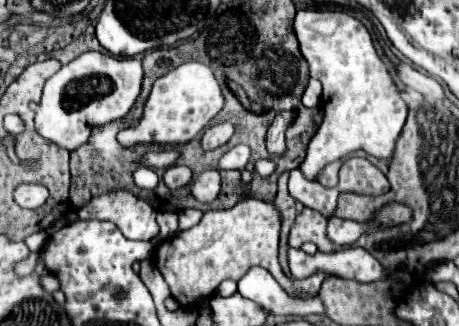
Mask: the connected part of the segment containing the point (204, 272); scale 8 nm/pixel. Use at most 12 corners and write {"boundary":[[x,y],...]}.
{"boundary":[[242,198],[154,248],[182,306],[255,265],[318,296],[320,272],[288,278],[276,204]]}

